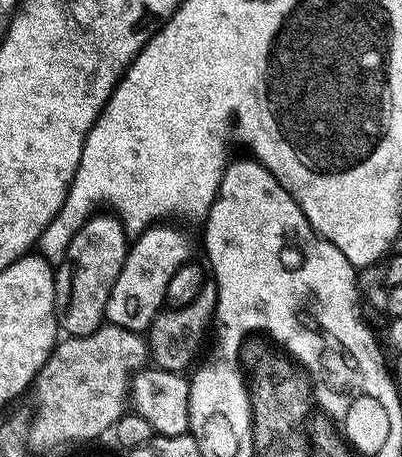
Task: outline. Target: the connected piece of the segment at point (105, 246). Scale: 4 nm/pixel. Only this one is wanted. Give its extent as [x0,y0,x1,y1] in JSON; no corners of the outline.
[54,211,130,337]

